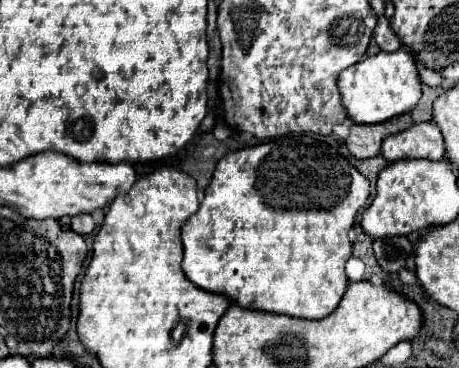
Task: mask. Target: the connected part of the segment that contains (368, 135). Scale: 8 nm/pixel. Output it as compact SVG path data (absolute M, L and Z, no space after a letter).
M400 115L400 117L388 119L384 123L374 123L374 125L354 123L350 127L350 135L346 137L346 147L358 159L374 157L380 153L380 143L384 137L400 133L412 125L414 121L410 115Z

